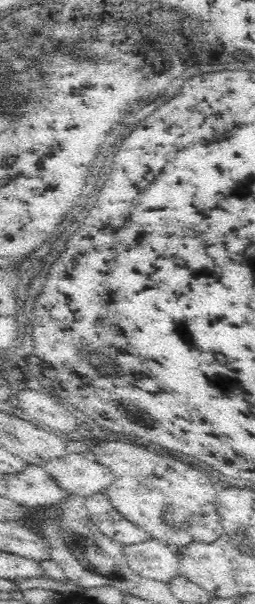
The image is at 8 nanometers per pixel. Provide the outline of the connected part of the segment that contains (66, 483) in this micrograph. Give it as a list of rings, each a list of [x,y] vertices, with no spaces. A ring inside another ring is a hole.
[[[70,454],[53,464],[45,464],[45,472],[53,482],[57,484],[61,490],[69,494],[69,490],[77,490],[79,496],[79,484],[81,488],[85,486],[85,494],[89,496],[97,490],[101,490],[103,486],[114,482],[114,474],[109,470],[105,472],[105,468],[101,468],[99,464],[85,460],[83,456],[77,454]],[[107,476],[107,478],[105,478]]]

